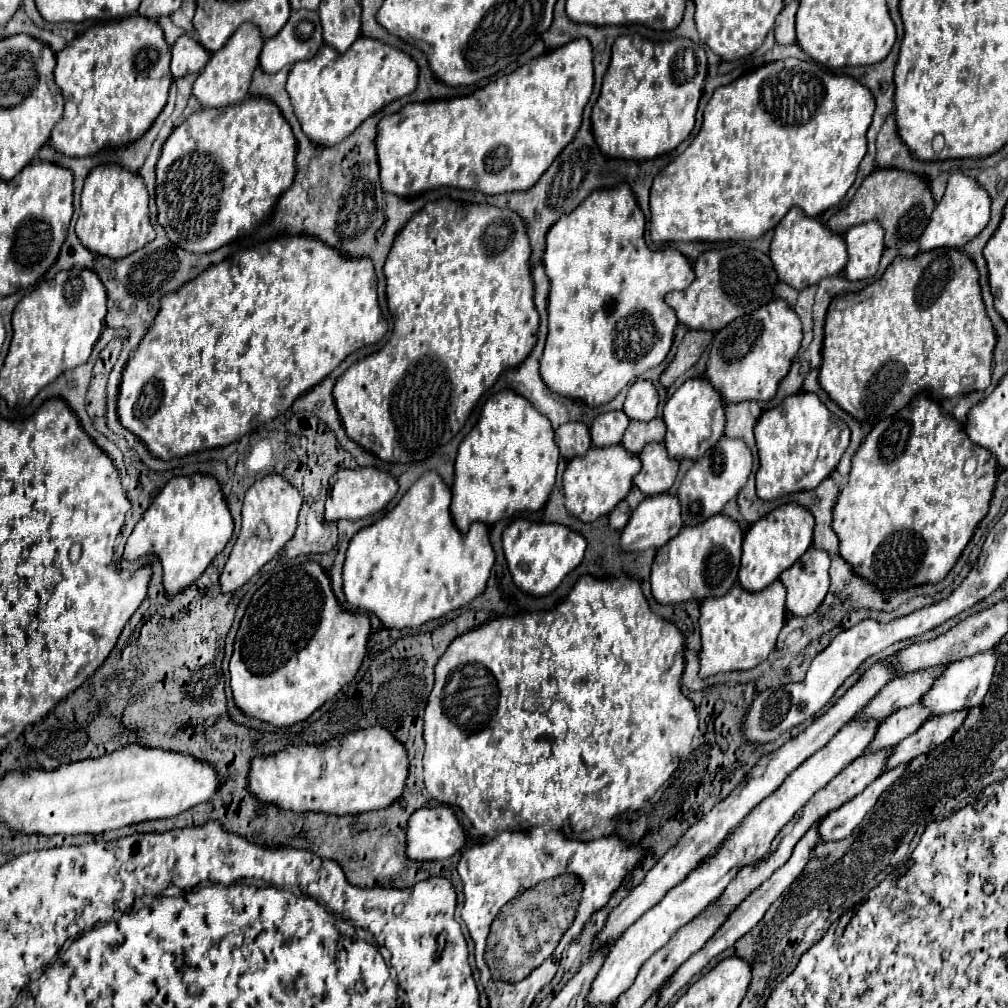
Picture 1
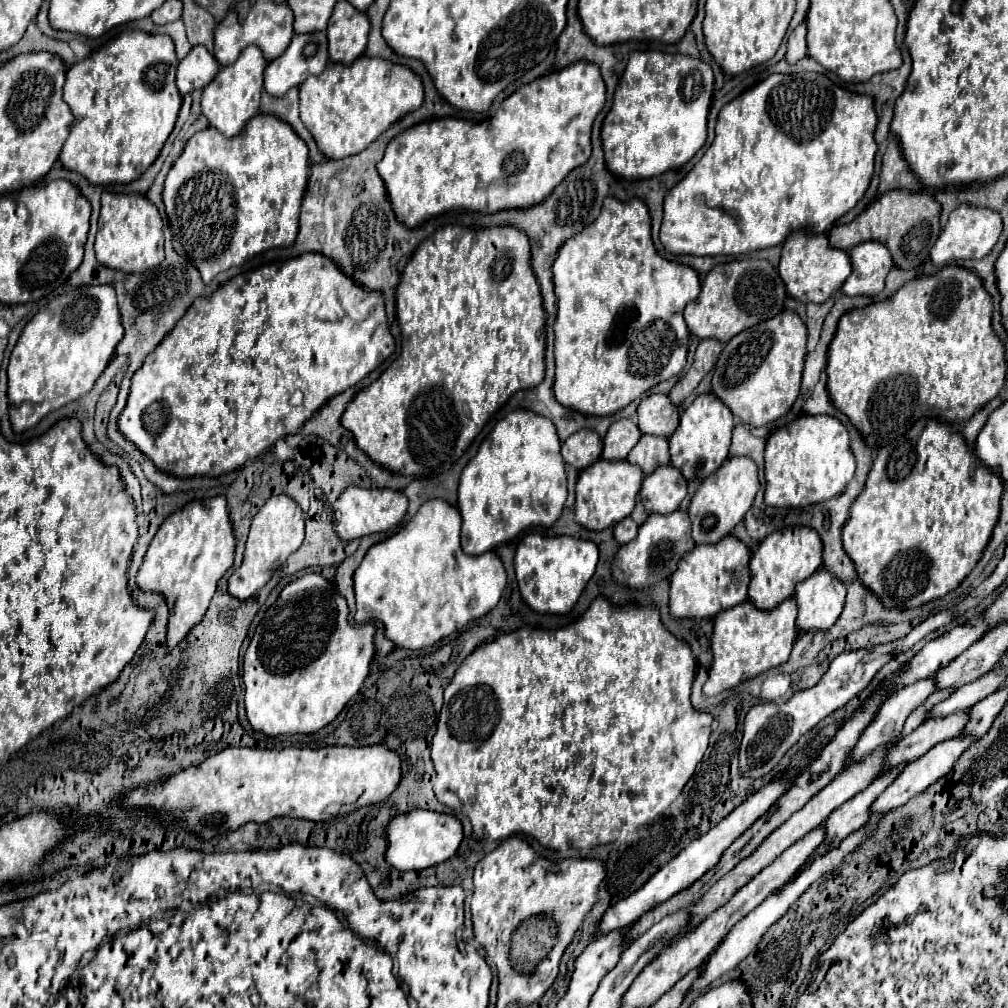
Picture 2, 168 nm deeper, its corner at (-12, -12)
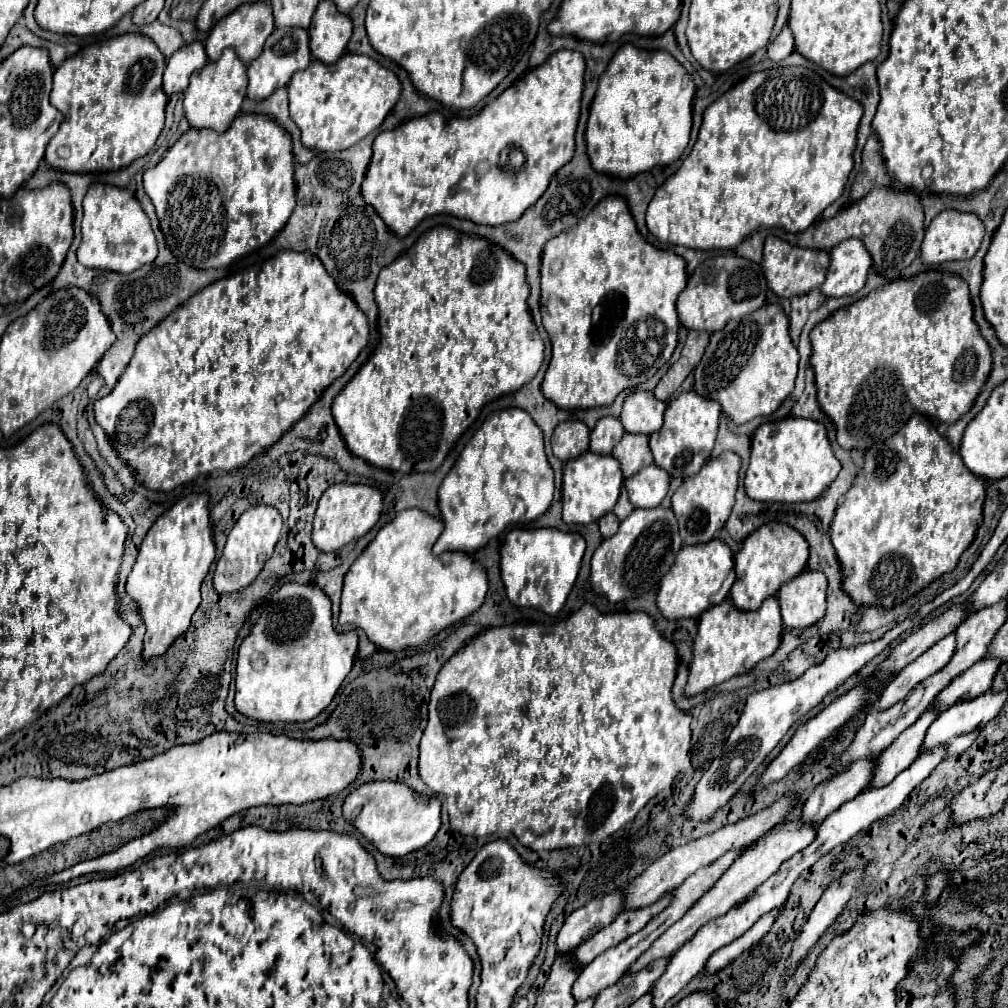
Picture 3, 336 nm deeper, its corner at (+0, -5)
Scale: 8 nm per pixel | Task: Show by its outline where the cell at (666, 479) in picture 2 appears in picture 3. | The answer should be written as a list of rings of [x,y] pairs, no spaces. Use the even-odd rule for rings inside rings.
[[[646,466],[638,474],[624,480],[624,488],[630,496],[630,502],[636,508],[654,508],[658,506],[668,492],[670,476],[658,466]]]

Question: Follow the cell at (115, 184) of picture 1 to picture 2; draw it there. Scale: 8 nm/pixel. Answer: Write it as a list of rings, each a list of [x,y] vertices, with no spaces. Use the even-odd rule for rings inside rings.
[[[102,193],[102,209],[96,233],[96,259],[116,271],[142,273],[164,261],[162,217],[154,203],[140,193]]]

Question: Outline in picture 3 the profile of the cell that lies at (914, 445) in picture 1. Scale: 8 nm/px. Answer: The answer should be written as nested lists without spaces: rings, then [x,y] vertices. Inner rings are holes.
[[[914,414],[890,440],[866,452],[864,468],[836,508],[830,538],[840,560],[842,590],[846,590],[858,606],[894,608],[902,604],[944,572],[956,568],[958,558],[972,544],[982,522],[982,504],[984,478],[964,466],[960,454],[936,432],[926,416]]]

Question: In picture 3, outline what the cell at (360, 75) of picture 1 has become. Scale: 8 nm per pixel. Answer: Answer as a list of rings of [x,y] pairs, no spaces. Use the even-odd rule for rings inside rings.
[[[346,52],[336,64],[312,60],[304,72],[296,72],[288,84],[290,118],[300,128],[300,140],[310,150],[346,150],[374,132],[400,96],[400,80],[394,72],[368,56]]]

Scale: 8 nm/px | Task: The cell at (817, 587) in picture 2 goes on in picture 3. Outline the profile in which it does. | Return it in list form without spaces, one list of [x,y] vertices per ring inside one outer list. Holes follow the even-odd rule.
[[[804,570],[778,590],[782,624],[786,628],[808,628],[826,614],[826,576]]]

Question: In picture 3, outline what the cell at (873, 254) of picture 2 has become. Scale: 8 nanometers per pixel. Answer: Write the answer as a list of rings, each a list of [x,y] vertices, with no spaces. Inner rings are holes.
[[[844,240],[830,252],[830,268],[820,292],[824,296],[840,298],[846,294],[856,294],[868,276],[872,258],[860,240]]]

